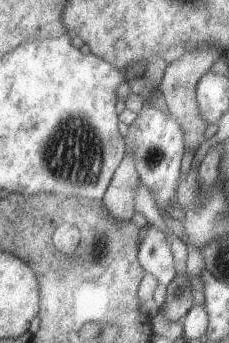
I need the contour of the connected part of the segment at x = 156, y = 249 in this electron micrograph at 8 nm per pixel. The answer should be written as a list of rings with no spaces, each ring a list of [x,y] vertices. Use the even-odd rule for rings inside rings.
[[[149,224],[144,230],[140,246],[137,247],[136,257],[144,271],[156,276],[156,280],[162,285],[168,286],[178,273],[174,269],[171,240],[165,235],[166,232]]]

